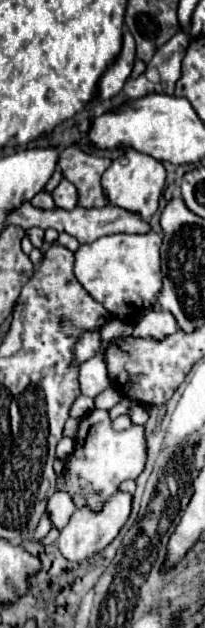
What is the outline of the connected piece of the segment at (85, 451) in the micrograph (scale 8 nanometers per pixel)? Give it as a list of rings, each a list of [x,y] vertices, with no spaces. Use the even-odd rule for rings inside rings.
[[[93,410],[87,418],[87,436],[81,440],[75,438],[75,452],[69,456],[69,464],[61,476],[57,476],[57,490],[65,490],[73,496],[75,506],[87,506],[93,512],[103,510],[103,502],[111,498],[111,494],[119,492],[121,482],[129,478],[137,478],[145,470],[147,462],[147,442],[145,442],[145,428],[131,426],[127,430],[113,430],[111,416],[107,410]],[[77,476],[83,476],[83,494],[77,494]]]

